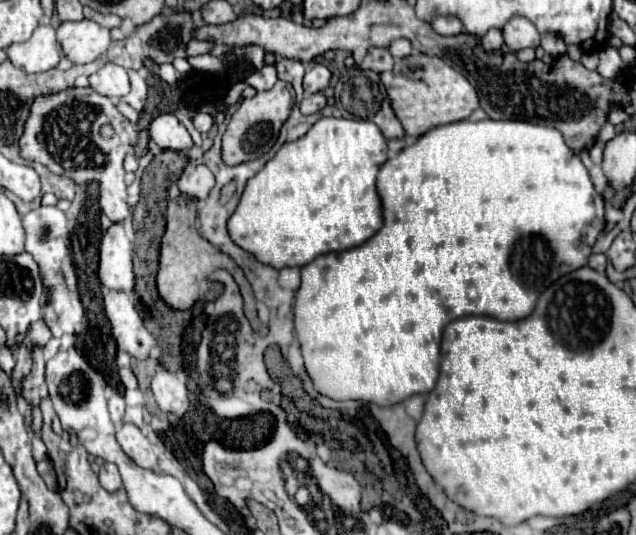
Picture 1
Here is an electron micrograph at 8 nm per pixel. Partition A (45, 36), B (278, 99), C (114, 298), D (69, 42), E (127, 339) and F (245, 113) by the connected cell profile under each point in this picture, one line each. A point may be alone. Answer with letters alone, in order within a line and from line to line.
A
B F
C E
D

